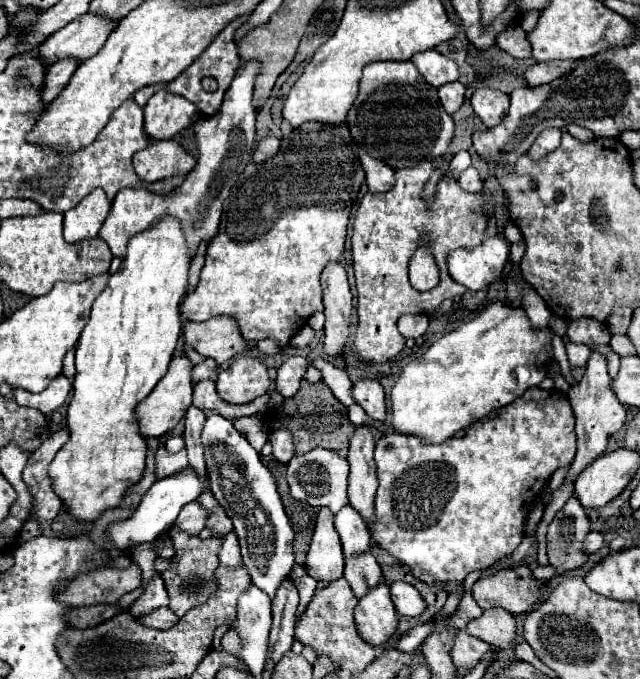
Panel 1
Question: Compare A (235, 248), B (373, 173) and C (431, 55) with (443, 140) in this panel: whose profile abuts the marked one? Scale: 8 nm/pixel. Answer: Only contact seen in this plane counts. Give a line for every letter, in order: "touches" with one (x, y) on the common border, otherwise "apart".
A: touches (351, 135)
B: touches (379, 159)
C: touches (423, 76)

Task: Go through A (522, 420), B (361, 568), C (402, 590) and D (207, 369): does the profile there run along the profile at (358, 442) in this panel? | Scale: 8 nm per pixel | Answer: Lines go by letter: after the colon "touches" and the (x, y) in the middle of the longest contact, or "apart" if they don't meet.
A: touches (377, 482)
B: apart
C: apart
D: apart

